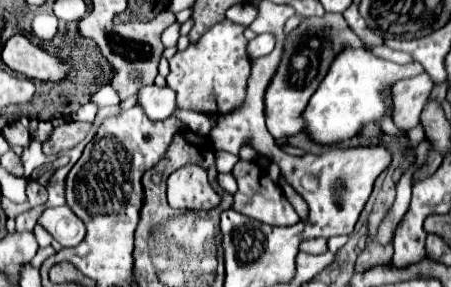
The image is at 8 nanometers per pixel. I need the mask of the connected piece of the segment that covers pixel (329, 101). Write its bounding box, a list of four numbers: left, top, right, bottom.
[303,49,423,143]

